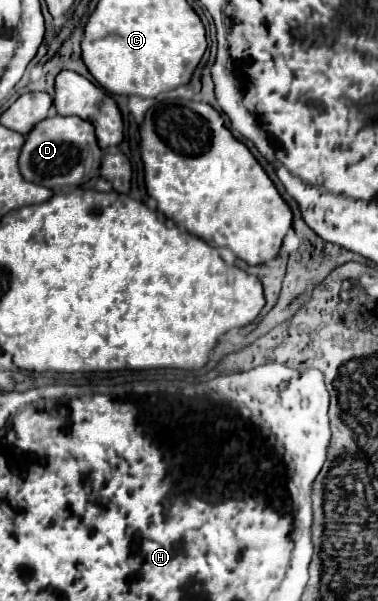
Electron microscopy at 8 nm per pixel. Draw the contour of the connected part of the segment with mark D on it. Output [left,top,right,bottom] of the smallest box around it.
[20,116,102,192]

